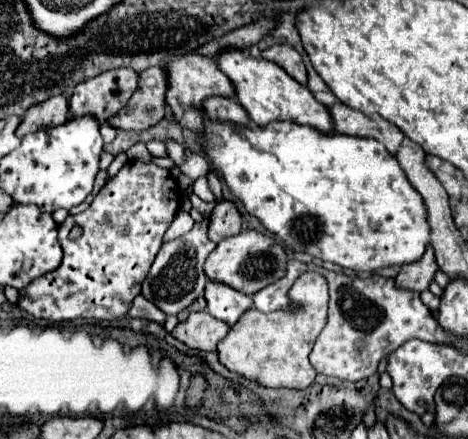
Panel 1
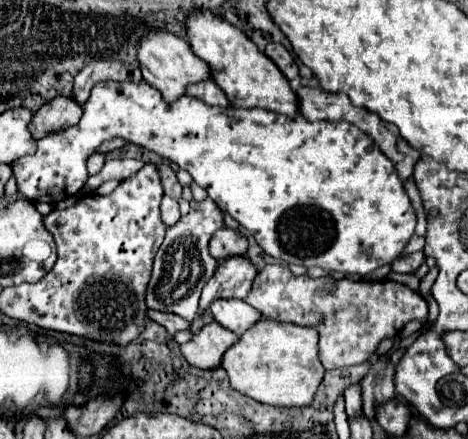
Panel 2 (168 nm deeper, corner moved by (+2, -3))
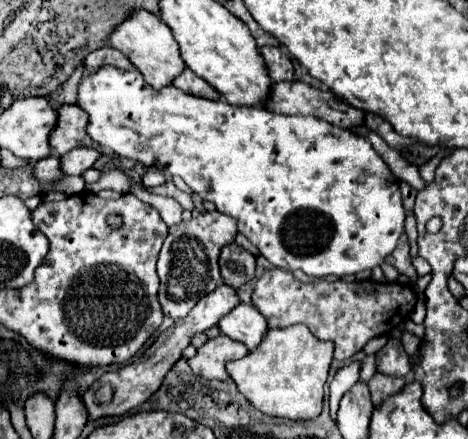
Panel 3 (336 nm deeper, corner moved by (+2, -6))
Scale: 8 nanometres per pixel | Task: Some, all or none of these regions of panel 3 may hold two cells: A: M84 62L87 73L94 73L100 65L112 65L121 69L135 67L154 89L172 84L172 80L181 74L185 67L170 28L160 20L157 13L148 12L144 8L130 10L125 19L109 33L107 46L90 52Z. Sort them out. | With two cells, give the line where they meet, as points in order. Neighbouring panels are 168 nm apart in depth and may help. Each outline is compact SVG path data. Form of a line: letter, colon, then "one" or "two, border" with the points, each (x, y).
A: two, border (108, 45), (119, 49), (133, 66)

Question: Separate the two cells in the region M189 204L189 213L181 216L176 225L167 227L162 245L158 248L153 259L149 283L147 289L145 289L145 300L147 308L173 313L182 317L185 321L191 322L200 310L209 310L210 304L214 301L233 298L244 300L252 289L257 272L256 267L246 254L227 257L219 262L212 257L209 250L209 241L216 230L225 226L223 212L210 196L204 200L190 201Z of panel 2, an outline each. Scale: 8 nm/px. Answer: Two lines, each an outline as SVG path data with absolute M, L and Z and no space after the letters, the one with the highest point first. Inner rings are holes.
M210 196L204 200L190 201L189 204L189 213L181 216L176 225L167 227L162 245L153 259L145 300L147 308L173 313L191 322L200 311L201 291L218 266L217 259L210 254L209 241L212 234L225 224L222 210Z
M246 254L219 261L201 291L199 310L209 310L210 304L219 299L244 300L252 289L256 274L256 267Z

